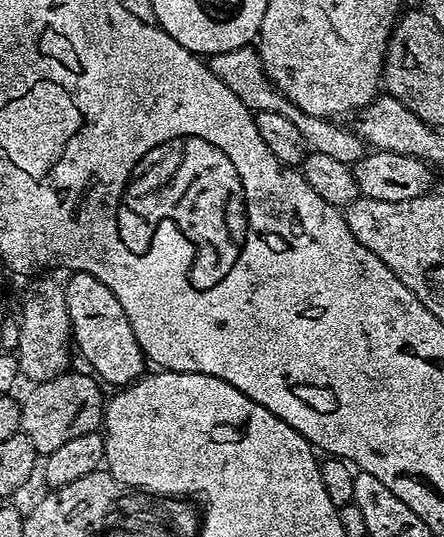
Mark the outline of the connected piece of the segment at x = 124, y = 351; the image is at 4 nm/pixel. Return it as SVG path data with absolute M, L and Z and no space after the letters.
M78 271L67 277L68 283L63 284L63 289L75 350L84 354L85 361L93 367L91 370L105 384L117 383L115 386L123 389L135 383L145 374L146 356L134 337L134 329L130 329L130 321L122 305L118 305L118 297L114 297L98 277L90 277L90 273Z

